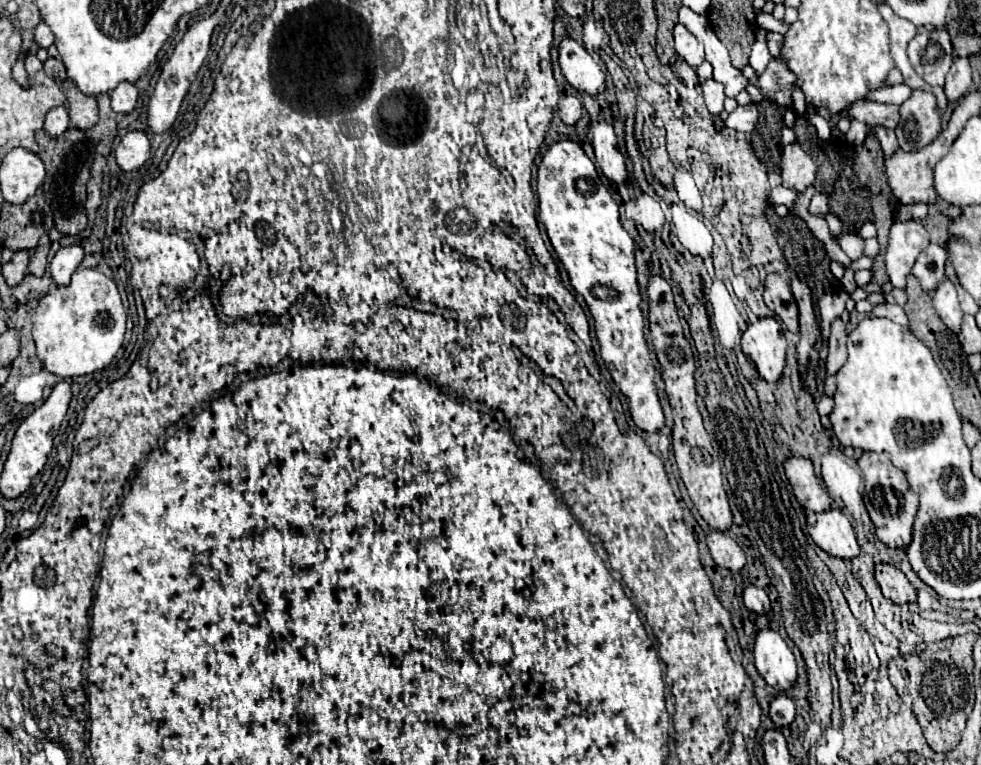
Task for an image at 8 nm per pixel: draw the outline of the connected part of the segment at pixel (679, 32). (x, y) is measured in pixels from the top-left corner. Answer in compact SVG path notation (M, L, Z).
M680 23L674 27L674 46L690 67L698 67L704 61L704 45L700 45L700 41Z

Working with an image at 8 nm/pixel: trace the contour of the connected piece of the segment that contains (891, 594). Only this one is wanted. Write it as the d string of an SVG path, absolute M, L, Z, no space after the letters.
M887 563L876 564L874 570L875 579L885 598L898 605L916 601L916 591L902 571Z

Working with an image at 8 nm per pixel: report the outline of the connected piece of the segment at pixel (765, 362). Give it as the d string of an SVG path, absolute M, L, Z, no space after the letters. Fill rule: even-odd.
M774 317L758 319L742 333L742 351L756 365L762 379L774 383L786 365L786 339Z

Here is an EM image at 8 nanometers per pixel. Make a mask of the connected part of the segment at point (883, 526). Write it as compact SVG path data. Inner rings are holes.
M872 451L862 453L862 457L858 459L858 467L864 475L864 485L866 485L864 503L876 527L876 537L890 549L906 549L912 543L914 519L918 513L918 497L910 489L906 473L894 467L886 453L872 453Z

